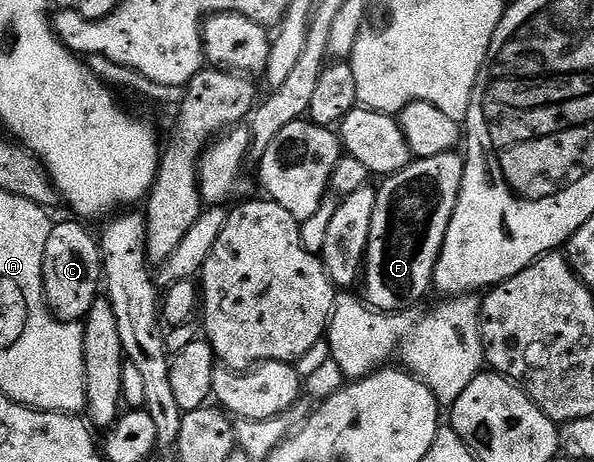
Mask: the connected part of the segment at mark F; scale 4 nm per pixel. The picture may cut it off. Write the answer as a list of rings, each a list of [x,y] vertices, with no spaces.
[[[453,152],[439,154],[429,158],[416,158],[403,166],[397,174],[389,174],[376,190],[374,216],[370,220],[370,240],[368,251],[364,257],[362,271],[362,298],[371,309],[381,312],[404,312],[415,302],[420,302],[433,289],[432,277],[442,252],[442,244],[446,240],[446,232],[450,228],[450,220],[454,216],[456,201],[464,179],[464,154]]]

